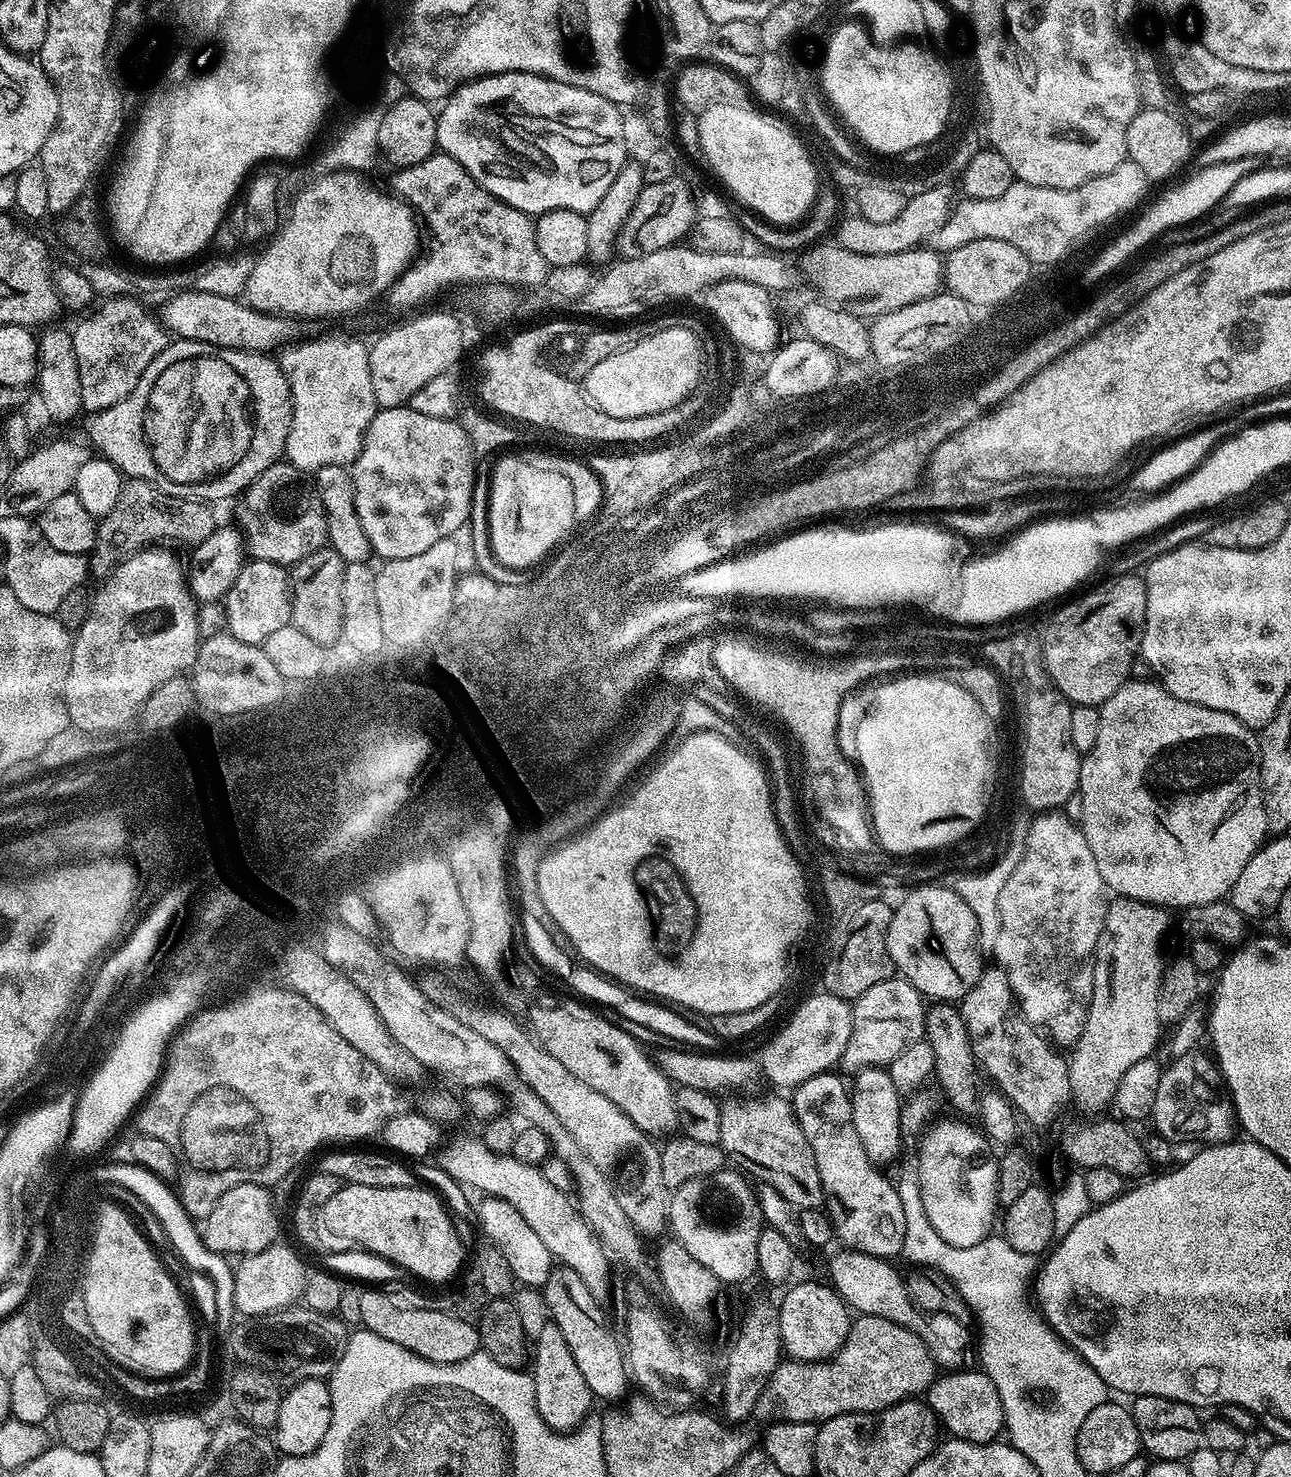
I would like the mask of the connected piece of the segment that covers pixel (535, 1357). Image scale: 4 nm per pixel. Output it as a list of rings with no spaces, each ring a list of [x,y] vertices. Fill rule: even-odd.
[[[550,1322],[542,1330],[542,1334],[534,1338],[534,1351],[530,1360],[530,1375],[542,1422],[546,1422],[546,1426],[550,1426],[555,1432],[570,1432],[579,1428],[581,1421],[593,1411],[594,1397],[590,1386],[586,1386],[586,1378],[582,1378],[582,1373],[578,1371],[574,1354],[570,1354],[570,1346],[566,1346],[566,1338],[562,1338],[562,1330],[558,1330],[556,1324]]]

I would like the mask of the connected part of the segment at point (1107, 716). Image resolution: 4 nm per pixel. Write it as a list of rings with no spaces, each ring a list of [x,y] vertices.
[[[1152,678],[1147,679],[1129,679],[1105,704],[1099,705],[1102,723],[1098,729],[1098,739],[1089,752],[1083,753],[1080,762],[1078,827],[1086,838],[1086,846],[1090,846],[1090,854],[1094,854],[1098,874],[1102,874],[1102,882],[1109,893],[1125,900],[1141,900],[1169,910],[1183,910],[1223,901],[1231,893],[1234,882],[1238,882],[1238,874],[1242,874],[1246,862],[1250,862],[1252,855],[1265,843],[1269,835],[1264,809],[1264,789],[1260,786],[1260,742],[1257,733],[1238,722],[1234,714],[1210,710],[1194,702],[1182,702],[1182,698],[1174,698],[1174,694],[1164,689],[1163,684]]]

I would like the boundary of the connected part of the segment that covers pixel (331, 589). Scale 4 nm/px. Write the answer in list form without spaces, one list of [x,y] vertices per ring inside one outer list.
[[[331,546],[302,558],[290,568],[292,619],[290,623],[313,642],[332,644],[342,629],[342,574],[345,562]]]

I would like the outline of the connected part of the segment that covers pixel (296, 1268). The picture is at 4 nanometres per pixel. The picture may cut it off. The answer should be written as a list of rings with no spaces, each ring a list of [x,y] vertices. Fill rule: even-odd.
[[[283,1242],[271,1244],[266,1250],[262,1250],[258,1254],[250,1254],[243,1257],[235,1265],[234,1271],[234,1302],[236,1303],[237,1313],[244,1318],[252,1318],[248,1316],[264,1316],[271,1317],[274,1312],[281,1312],[284,1308],[291,1308],[303,1297],[304,1287],[306,1286],[309,1269],[304,1269],[304,1264],[300,1261],[300,1256],[292,1248],[287,1248]]]

